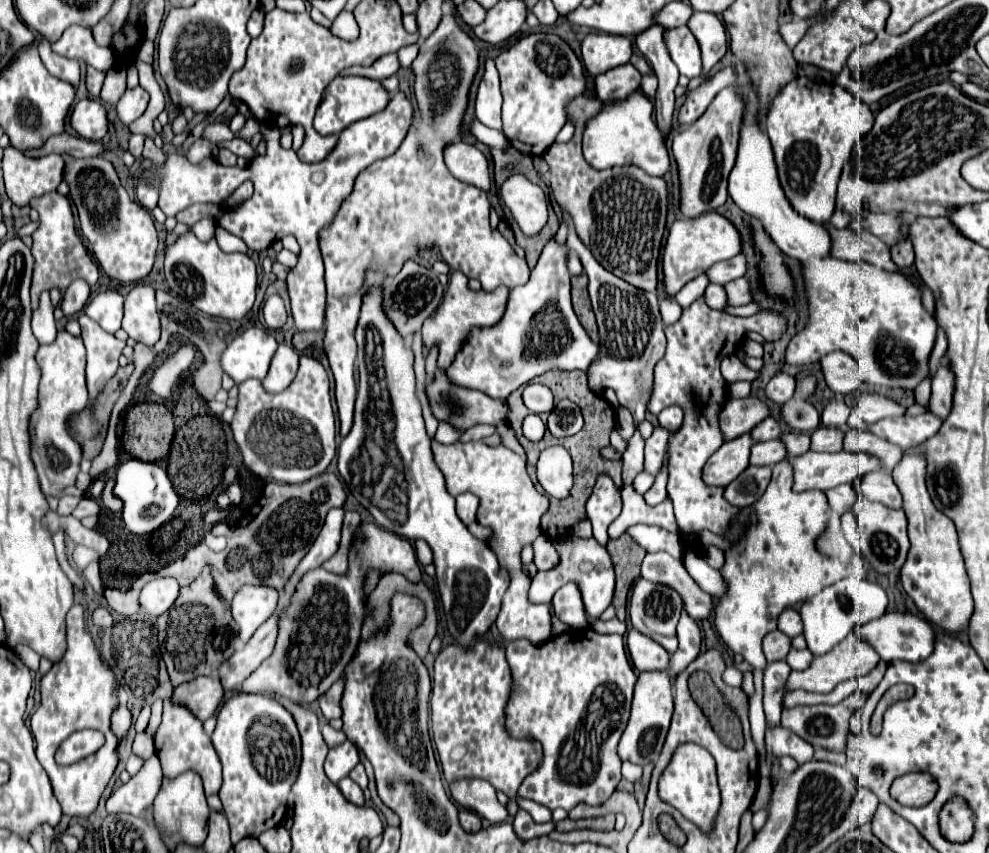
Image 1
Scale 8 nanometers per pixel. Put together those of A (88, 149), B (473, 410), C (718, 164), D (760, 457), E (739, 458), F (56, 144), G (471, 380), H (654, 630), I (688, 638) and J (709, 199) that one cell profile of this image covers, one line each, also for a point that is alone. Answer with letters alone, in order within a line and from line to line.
A F
B
C J
D
E
G
H
I

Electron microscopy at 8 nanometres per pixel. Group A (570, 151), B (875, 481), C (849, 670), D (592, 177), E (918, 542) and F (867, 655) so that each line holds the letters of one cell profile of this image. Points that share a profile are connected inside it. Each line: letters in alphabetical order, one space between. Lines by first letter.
A D
B
C F
E

